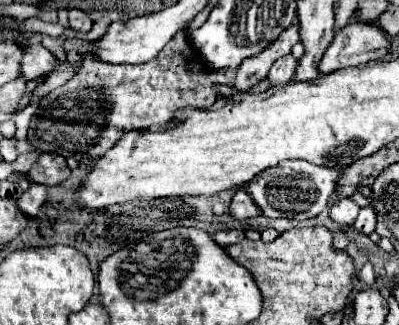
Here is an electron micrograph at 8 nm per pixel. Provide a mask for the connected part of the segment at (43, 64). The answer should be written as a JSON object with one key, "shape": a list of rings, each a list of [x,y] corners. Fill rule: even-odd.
{"shape":[[[37,43],[37,45],[25,47],[23,61],[21,61],[21,73],[27,79],[37,79],[45,73],[51,73],[59,65],[61,63],[53,61],[53,53],[49,49],[45,49],[41,43]]]}

